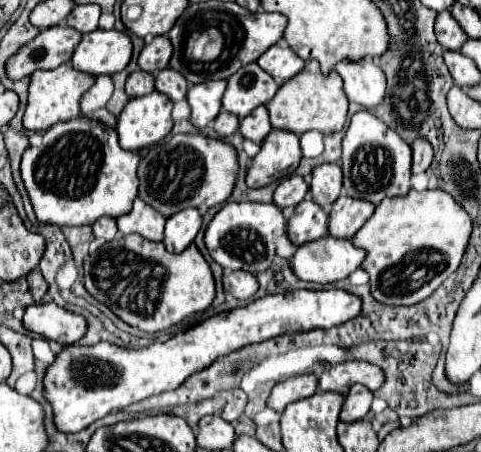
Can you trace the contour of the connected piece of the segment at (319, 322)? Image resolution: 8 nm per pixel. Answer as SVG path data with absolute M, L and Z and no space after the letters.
M340 288L294 290L254 300L242 308L220 312L166 342L154 342L140 350L126 350L114 344L68 346L48 368L44 386L54 408L54 422L62 432L80 432L110 412L118 412L154 394L178 388L192 372L210 366L220 354L268 338L312 328L332 328L356 318L362 312L362 298Z

